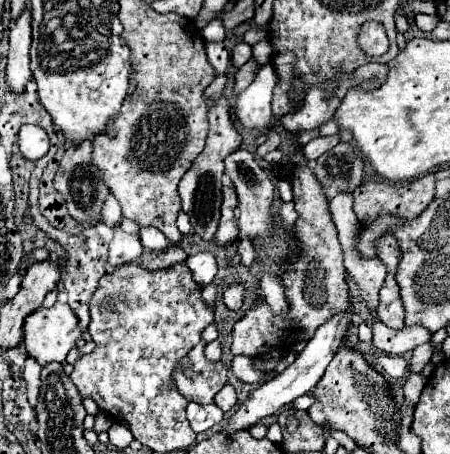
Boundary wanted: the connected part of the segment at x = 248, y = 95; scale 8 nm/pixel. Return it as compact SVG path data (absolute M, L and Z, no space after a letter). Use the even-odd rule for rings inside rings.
M266 63L258 69L252 85L238 95L234 113L236 113L236 119L240 119L244 127L258 129L264 133L272 127L270 103L272 103L272 93L274 93L276 83L278 83L278 75L272 63Z

